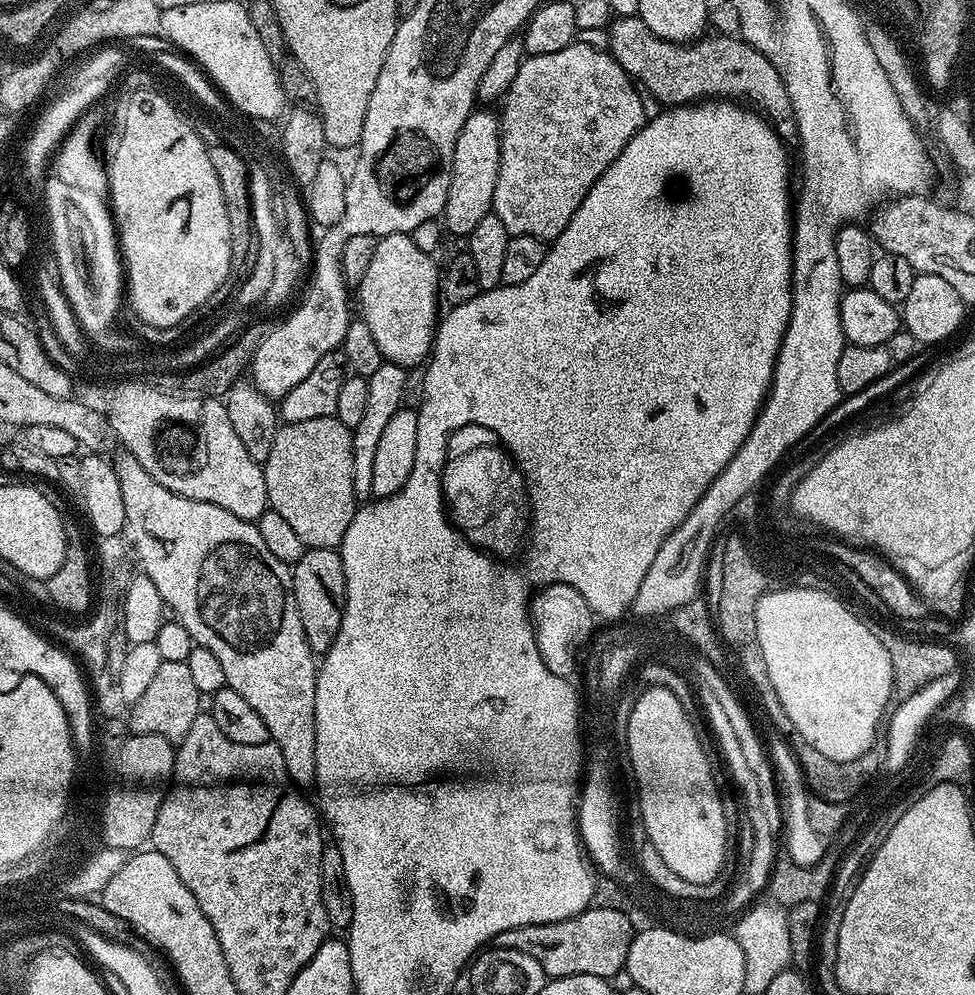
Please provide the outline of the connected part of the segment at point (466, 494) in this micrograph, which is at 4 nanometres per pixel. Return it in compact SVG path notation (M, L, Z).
M495 438L476 444L469 448L469 454L476 460L454 460L442 466L442 482L440 490L444 493L446 515L456 528L474 547L481 552L497 558L512 558L525 547L526 537L530 531L530 509L528 507L528 491L520 473L520 467L512 457L504 451L503 444Z

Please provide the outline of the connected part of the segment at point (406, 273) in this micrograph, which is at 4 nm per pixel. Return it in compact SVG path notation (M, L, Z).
M407 232L402 234L390 234L377 239L374 258L370 258L370 267L366 269L366 278L358 285L360 292L359 315L370 326L374 334L374 342L378 342L378 350L383 354L385 361L397 364L406 370L412 370L415 364L423 365L427 361L434 337L438 327L438 312L436 316L436 300L441 299L440 275L441 269L431 255L418 246L414 246L411 235Z

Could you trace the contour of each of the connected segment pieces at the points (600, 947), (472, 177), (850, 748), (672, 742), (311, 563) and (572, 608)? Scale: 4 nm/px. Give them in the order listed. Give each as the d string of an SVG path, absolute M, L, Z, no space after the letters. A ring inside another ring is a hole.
M589 906L585 912L571 916L562 922L546 922L518 926L514 930L502 930L494 941L495 947L518 950L530 954L538 966L542 966L545 977L577 976L590 974L613 978L625 971L624 963L630 954L630 942L634 935L632 920L620 908L596 908Z
M473 110L466 118L462 126L462 134L458 134L458 142L454 142L454 162L452 163L452 173L450 174L450 190L446 194L446 206L442 213L442 224L449 233L452 232L460 238L467 238L492 212L494 202L494 186L498 182L498 166L500 165L500 117L495 111L480 112Z
M785 586L769 592L765 592L760 597L758 606L756 607L756 630L754 639L757 646L762 650L762 658L766 662L766 674L770 678L770 685L778 694L778 701L782 702L782 710L786 710L786 714L790 714L790 722L794 731L802 734L802 738L806 738L806 742L810 742L810 746L814 746L814 750L819 750L821 754L826 754L826 758L837 760L838 762L850 762L857 760L860 756L869 755L872 743L876 740L876 731L881 731L882 721L885 719L886 713L889 711L888 699L891 701L894 696L892 686L892 659L888 653L888 647L880 641L879 635L874 631L871 632L842 601L830 593L824 592L819 587L799 588L793 586Z
M648 686L632 704L628 712L628 752L632 763L635 787L640 787L640 816L644 819L643 835L654 842L654 850L686 882L711 884L719 881L724 868L724 855L728 852L728 820L724 817L724 804L720 801L721 789L712 777L711 766L700 744L701 733L668 688Z
M309 548L298 558L296 564L291 565L292 589L294 590L294 602L298 606L298 614L302 618L302 630L308 639L308 645L313 653L323 654L332 647L336 635L340 633L340 623L344 613L344 571L342 570L342 558L339 551L334 548Z
M550 584L539 589L529 603L529 616L535 632L538 652L551 673L568 678L577 671L577 654L582 644L591 636L596 615L590 610L586 598L565 584Z

